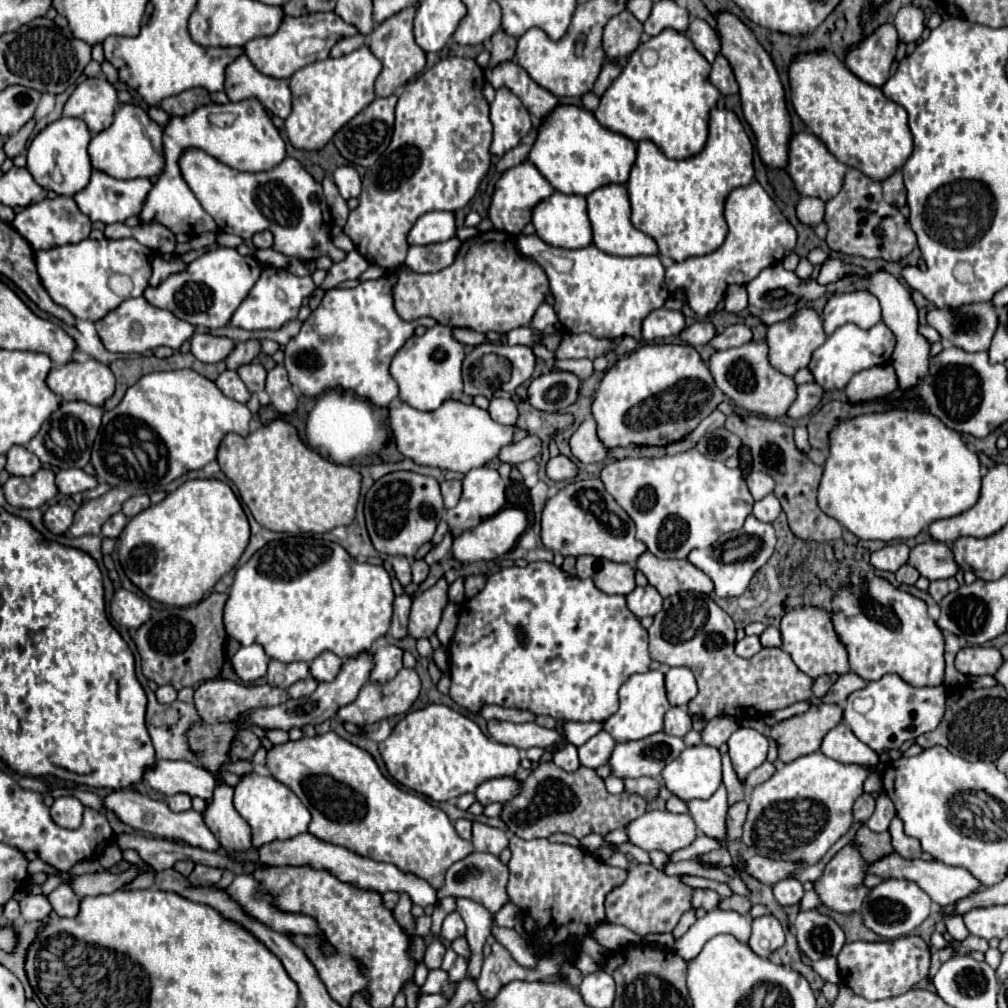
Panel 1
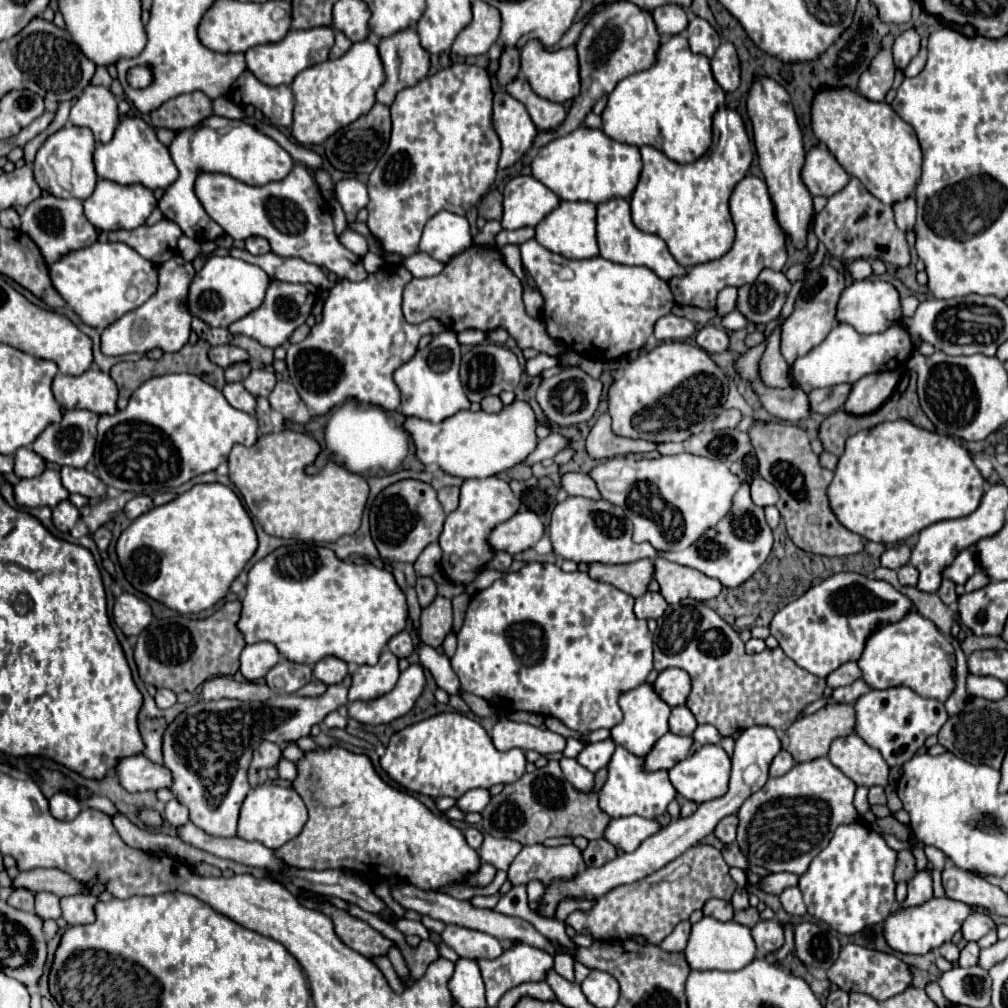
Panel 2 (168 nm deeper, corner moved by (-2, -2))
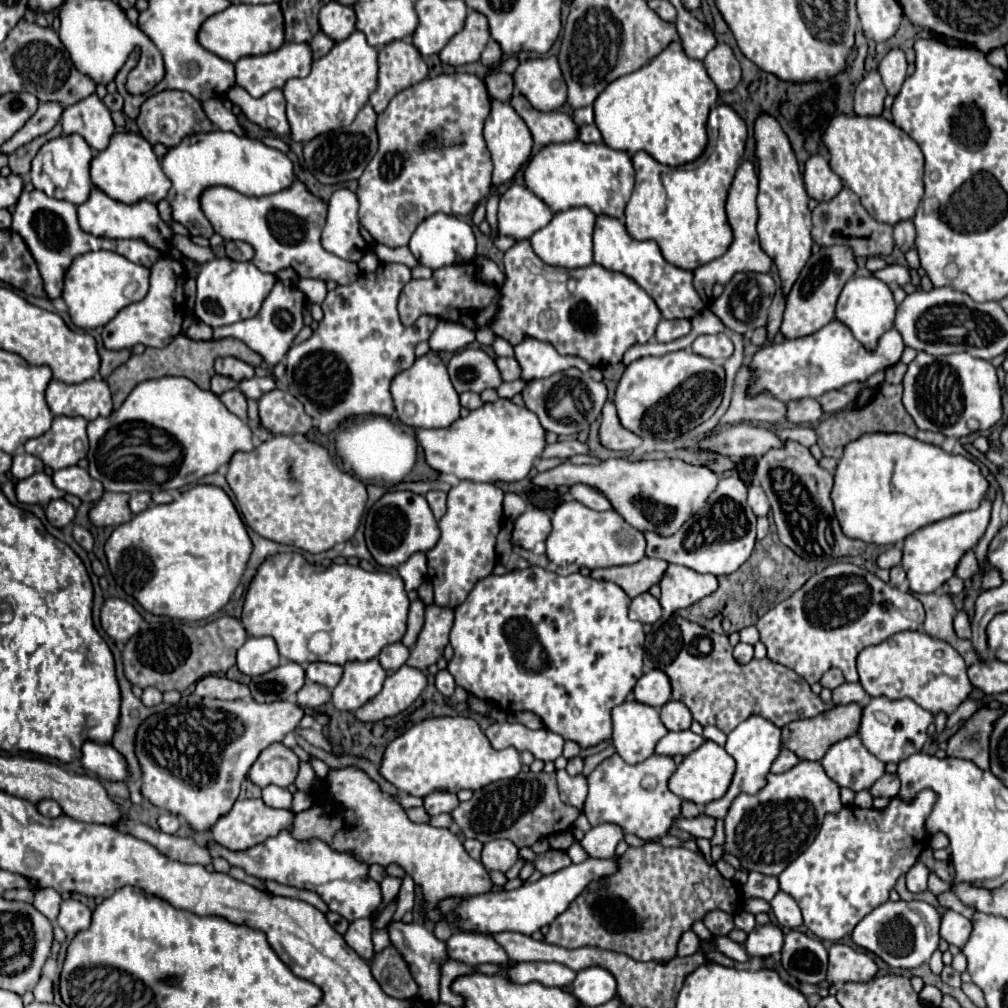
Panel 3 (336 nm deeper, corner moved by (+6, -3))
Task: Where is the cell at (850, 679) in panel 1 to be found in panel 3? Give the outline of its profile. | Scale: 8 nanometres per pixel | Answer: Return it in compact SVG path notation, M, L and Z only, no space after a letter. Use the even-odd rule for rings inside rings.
M844 682L838 688L832 690L832 702L834 704L852 704L852 702L864 702L868 694L864 692L864 688L858 682Z

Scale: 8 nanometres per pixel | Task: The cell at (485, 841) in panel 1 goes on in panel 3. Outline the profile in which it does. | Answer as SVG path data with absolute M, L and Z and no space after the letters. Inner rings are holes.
M492 840L482 848L482 864L488 870L506 872L518 860L518 848L510 840Z

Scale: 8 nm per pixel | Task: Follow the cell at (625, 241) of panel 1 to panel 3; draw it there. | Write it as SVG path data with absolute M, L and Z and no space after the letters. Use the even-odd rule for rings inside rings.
M596 216L594 226L594 262L608 268L622 272L636 280L658 304L664 318L694 318L702 308L704 302L698 298L694 286L692 286L692 272L682 270L678 266L672 266L664 260L658 244L654 240L638 242L628 236L626 226L622 220L614 216Z

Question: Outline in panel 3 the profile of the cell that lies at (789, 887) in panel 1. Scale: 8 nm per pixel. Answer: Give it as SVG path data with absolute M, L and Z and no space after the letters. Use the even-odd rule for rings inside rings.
M778 892L778 894L772 898L770 906L772 906L772 912L774 912L774 916L776 916L776 920L778 920L780 926L794 930L794 928L798 928L798 926L802 924L800 906L798 906L796 900L794 900L792 896L788 896L786 892Z

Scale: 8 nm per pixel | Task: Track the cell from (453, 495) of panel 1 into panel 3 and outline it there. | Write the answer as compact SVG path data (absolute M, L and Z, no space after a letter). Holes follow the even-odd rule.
M432 490L432 492L426 494L426 500L428 500L428 504L430 504L432 512L434 512L434 518L440 520L444 516L444 512L446 512L446 492Z

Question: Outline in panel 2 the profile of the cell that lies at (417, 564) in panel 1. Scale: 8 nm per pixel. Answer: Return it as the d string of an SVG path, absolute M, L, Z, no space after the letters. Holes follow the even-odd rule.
M418 579L416 581L416 593L418 593L420 607L426 609L436 597L436 583L432 579Z

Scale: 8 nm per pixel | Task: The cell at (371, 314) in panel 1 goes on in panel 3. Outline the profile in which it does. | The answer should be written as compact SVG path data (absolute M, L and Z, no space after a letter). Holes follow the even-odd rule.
M380 264L376 272L362 274L356 282L348 286L336 286L332 292L328 292L326 300L322 302L324 318L314 330L314 334L306 342L292 346L288 350L286 354L288 390L304 404L306 414L314 420L314 426L320 432L334 430L348 416L364 416L364 414L390 416L394 412L390 382L398 372L412 366L416 358L414 346L422 340L428 340L438 324L436 316L422 316L412 326L404 326L400 322L396 302L400 290L410 280L412 280L410 268L406 268L404 264Z

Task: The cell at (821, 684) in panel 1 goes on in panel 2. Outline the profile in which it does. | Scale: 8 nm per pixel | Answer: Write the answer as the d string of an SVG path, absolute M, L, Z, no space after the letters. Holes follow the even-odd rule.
M852 661L852 663L844 663L844 665L840 665L836 671L832 671L832 673L826 677L826 681L828 681L828 687L830 687L830 689L836 689L836 687L844 687L844 685L854 683L856 679L860 679L860 675L862 675L860 667Z

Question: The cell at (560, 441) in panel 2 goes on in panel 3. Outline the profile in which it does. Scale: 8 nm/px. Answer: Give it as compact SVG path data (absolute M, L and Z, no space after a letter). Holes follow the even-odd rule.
M558 440L554 444L546 444L542 458L568 458L574 454L588 454L586 444L578 442L578 440Z

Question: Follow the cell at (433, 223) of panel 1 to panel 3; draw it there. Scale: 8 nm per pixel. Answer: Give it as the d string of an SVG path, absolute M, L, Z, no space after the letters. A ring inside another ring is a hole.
M442 212L426 218L414 230L408 248L422 266L428 266L432 270L448 266L448 264L472 262L476 258L476 238L474 238L472 228L466 222L458 220L456 216L448 216L448 214L442 214Z

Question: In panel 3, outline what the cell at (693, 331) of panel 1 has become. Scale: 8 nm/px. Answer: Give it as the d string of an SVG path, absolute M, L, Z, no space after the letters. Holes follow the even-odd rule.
M720 332L720 334L712 334L712 336L698 336L694 342L692 342L692 350L704 358L728 358L734 350L730 338Z

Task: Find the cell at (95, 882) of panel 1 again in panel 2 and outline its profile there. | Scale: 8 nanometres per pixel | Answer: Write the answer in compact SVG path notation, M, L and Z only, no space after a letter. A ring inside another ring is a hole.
M32 869L32 871L22 871L14 877L12 881L14 889L30 889L30 891L50 891L58 897L66 895L76 895L84 893L82 883L74 881L68 873L60 869Z

